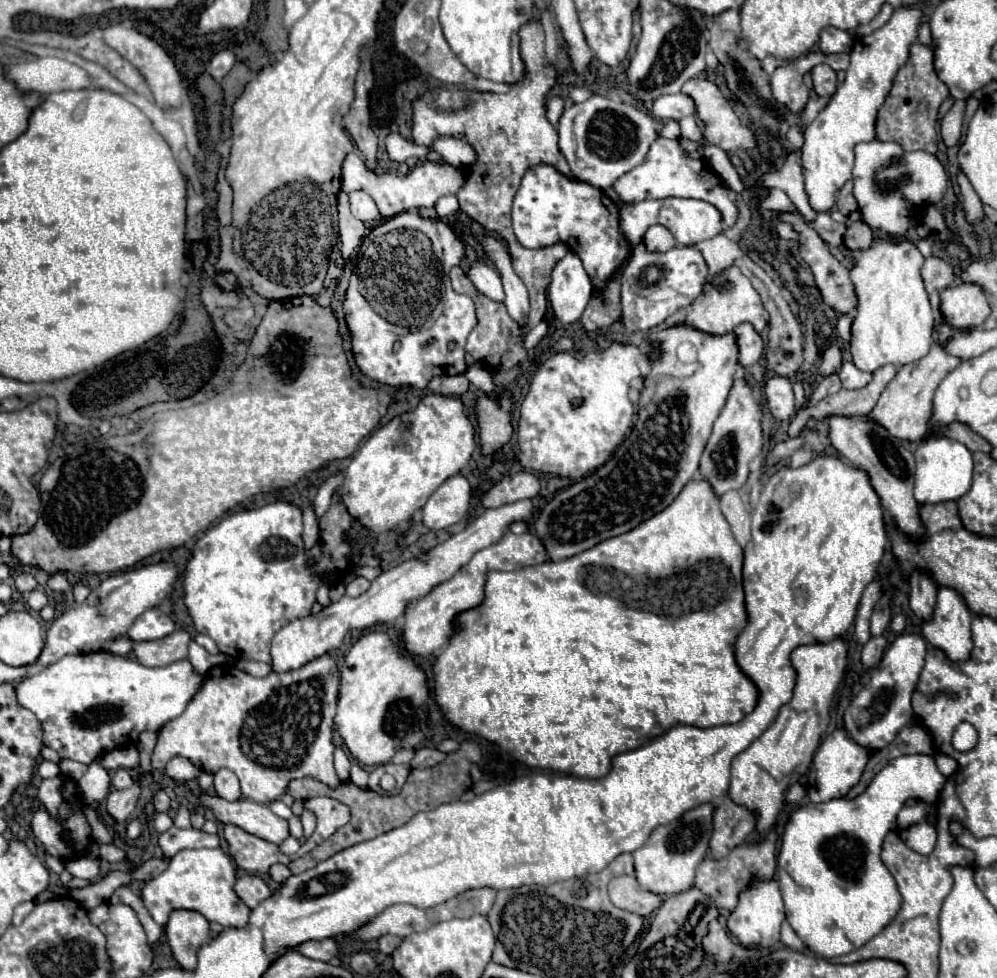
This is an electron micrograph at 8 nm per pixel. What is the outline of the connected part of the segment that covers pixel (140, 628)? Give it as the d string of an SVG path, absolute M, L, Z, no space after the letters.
M151 608L151 612L143 612L139 620L129 628L127 638L133 642L147 642L147 640L159 640L165 638L175 630L175 622L169 614L161 612L159 608Z

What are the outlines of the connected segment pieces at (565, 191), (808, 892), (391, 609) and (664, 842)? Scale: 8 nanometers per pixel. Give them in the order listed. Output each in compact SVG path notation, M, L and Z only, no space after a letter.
M537 164L523 176L513 202L513 230L525 248L545 248L563 242L581 258L595 290L603 290L631 256L631 244L619 224L619 206L601 188L563 176L549 164Z
M899 756L893 762L889 762L879 774L875 774L873 782L861 796L853 800L835 798L823 804L809 802L791 812L785 824L785 832L781 836L783 844L777 858L777 876L785 902L787 920L813 954L821 958L849 954L867 944L887 924L891 924L891 920L897 916L901 908L901 894L897 890L895 878L885 868L879 856L883 838L887 832L897 828L895 818L897 812L903 808L905 800L917 798L923 802L935 802L939 798L939 792L943 790L943 784L945 776L937 770L933 756Z
M519 500L513 504L503 504L499 508L487 508L479 518L475 518L459 534L453 534L449 540L437 544L429 552L423 552L411 560L405 560L387 572L381 572L381 576L371 584L371 588L365 594L361 594L357 598L343 596L329 608L323 608L319 614L311 614L311 616L293 620L285 628L281 628L271 642L273 670L287 672L287 670L301 668L303 664L335 650L343 642L343 638L349 630L365 630L375 624L393 622L395 618L403 616L405 606L409 602L415 602L415 600L427 596L437 584L449 580L459 568L463 568L475 552L497 544L503 538L503 534L509 532L509 526L513 522L529 520L531 514L533 514L531 500Z
M707 802L687 810L683 816L679 816L669 824L657 826L651 832L647 840L649 844L633 852L635 876L641 888L647 888L649 892L655 892L659 896L671 896L671 894L685 892L693 886L695 870L709 850L709 840L713 834L713 812L715 812L715 806Z

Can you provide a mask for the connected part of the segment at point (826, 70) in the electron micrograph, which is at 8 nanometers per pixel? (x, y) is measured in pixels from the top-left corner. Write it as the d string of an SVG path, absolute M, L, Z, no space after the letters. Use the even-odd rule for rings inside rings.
M817 64L813 70L811 70L811 76L813 76L813 84L815 84L815 92L823 98L831 98L835 94L835 88L837 88L837 76L835 76L835 70L827 64Z

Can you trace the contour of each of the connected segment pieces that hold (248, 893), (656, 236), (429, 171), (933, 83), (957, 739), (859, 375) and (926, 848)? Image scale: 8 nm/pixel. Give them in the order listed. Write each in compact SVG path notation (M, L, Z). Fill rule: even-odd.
M243 874L235 884L235 892L249 908L255 908L259 900L265 900L267 896L271 896L267 882L257 874Z
M649 228L643 242L647 244L647 250L651 252L667 252L677 246L677 240L667 228Z
M355 152L347 154L347 158L343 162L343 176L341 176L341 186L357 186L357 190L367 192L375 200L375 204L379 208L379 216L383 216L383 218L393 218L401 212L413 210L413 208L431 208L431 206L435 206L437 198L457 194L463 188L463 184L465 184L465 172L447 162L425 160L425 162L417 164L407 176L399 178L389 172L377 174L375 170L369 170L365 166L363 158Z
M919 42L911 44L909 60L897 72L887 98L879 108L877 124L875 124L877 140L897 142L907 152L923 150L923 152L935 154L937 152L937 132L935 132L937 110L947 96L949 96L949 90L937 78L933 68L933 50ZM895 100L897 100L897 108L895 108Z
M961 722L953 734L953 748L959 752L969 752L977 744L977 730L969 722Z
M845 362L839 376L841 376L843 388L847 388L847 390L857 390L857 388L863 388L871 382L871 374L859 370L853 362Z
M931 812L929 820L915 824L907 830L901 830L901 840L915 852L919 854L931 854L935 848L935 840L937 840L937 832L935 832L935 812Z

